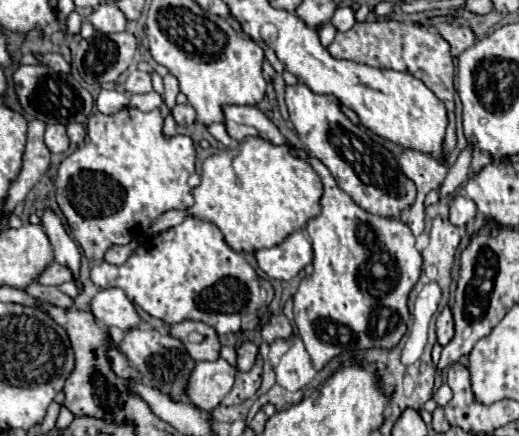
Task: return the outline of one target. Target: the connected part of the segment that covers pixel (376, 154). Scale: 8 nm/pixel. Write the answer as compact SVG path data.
M286 86L286 106L290 122L300 142L328 166L338 186L364 210L398 220L414 204L416 186L402 172L396 156L382 144L374 142L364 128L352 124L340 110L338 100L328 94L314 94L308 86Z

